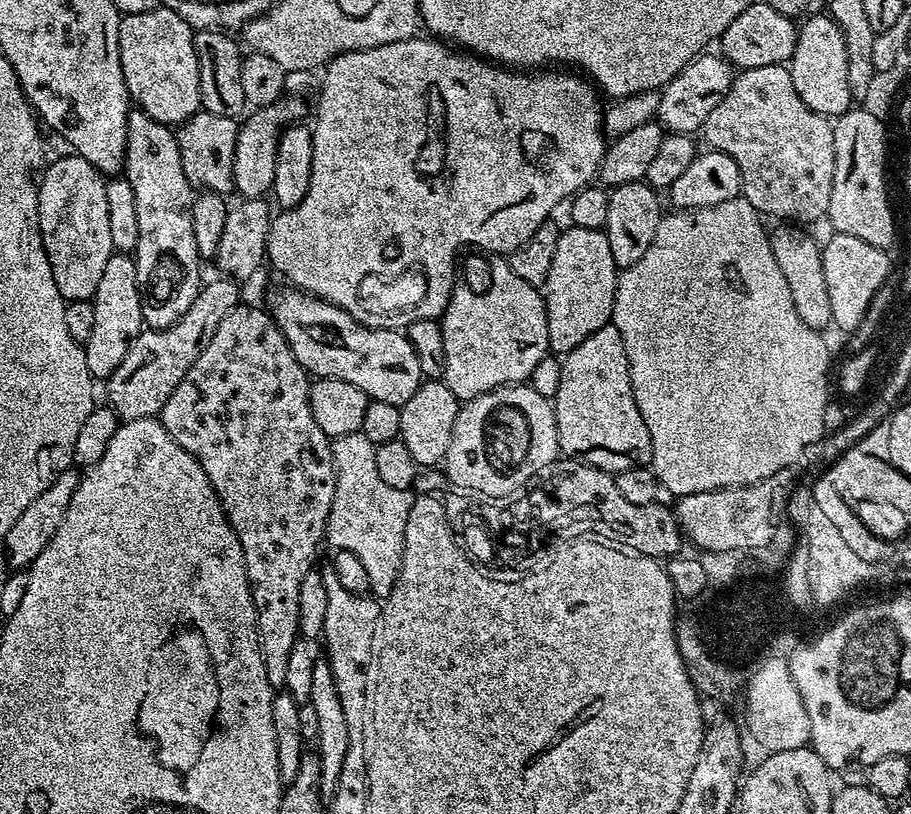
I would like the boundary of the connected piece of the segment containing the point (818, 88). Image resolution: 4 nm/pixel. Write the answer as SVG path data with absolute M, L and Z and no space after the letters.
M827 14L811 16L809 15L803 21L805 24L799 25L796 33L796 45L790 61L794 90L798 90L798 98L802 98L802 102L806 102L810 110L835 118L844 115L854 104L850 82L846 82L846 66L848 65L846 42L831 16Z

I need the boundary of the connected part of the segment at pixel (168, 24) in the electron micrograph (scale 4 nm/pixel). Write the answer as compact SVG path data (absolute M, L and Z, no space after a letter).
M161 6L146 14L121 16L118 54L126 90L139 111L169 126L179 126L201 111L194 31L174 10Z

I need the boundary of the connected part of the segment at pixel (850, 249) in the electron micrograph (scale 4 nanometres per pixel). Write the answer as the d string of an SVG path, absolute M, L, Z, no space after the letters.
M835 233L826 247L821 251L822 274L826 274L826 290L830 294L830 314L832 324L844 332L852 332L861 323L865 323L869 308L873 307L874 299L880 287L888 280L888 271L892 264L888 261L889 253L878 246L870 246L870 242L862 242L862 238L850 238L850 234Z

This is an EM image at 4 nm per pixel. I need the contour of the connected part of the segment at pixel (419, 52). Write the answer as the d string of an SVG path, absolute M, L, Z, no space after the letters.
M413 38L411 40L403 40L402 42L393 42L386 46L377 46L374 49L358 50L357 52L339 53L328 63L324 64L322 73L324 73L324 85L319 85L320 101L316 104L316 124L311 125L312 141L314 142L314 162L310 170L310 190L306 194L306 198L302 198L302 202L298 206L281 211L279 215L272 221L272 228L268 231L268 250L266 253L267 263L272 263L272 268L280 276L285 276L287 283L291 287L309 295L317 296L320 300L325 300L328 304L335 304L337 308L343 308L345 312L356 308L356 284L360 284L360 276L364 276L364 272L400 272L400 268L404 268L404 264L424 264L424 272L428 272L428 280L432 280L432 288L428 288L428 304L424 304L424 312L428 312L428 319L439 321L443 316L446 306L450 302L450 294L453 286L456 285L458 273L456 273L456 251L463 244L473 244L476 248L485 248L488 254L507 254L513 252L518 246L522 246L522 242L526 242L526 238L530 238L530 234L534 234L534 230L538 230L538 226L542 226L545 220L553 215L552 211L559 206L560 203L567 201L576 195L581 188L589 183L588 180L597 175L600 170L600 163L604 157L604 149L606 147L606 135L604 133L604 114L605 109L600 106L601 97L598 95L597 89L583 75L575 74L571 76L568 70L509 70L504 66L497 66L495 63L489 62L475 54L469 54L464 50L457 50L451 43L445 42L439 38L424 38L428 40L420 40L421 38Z

